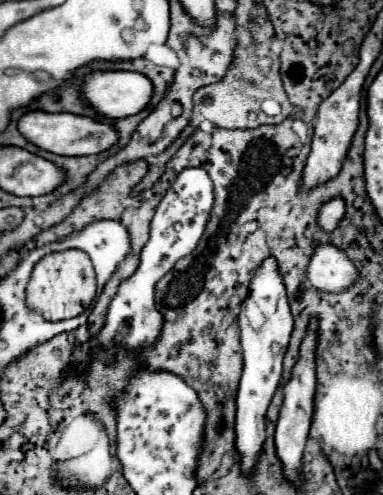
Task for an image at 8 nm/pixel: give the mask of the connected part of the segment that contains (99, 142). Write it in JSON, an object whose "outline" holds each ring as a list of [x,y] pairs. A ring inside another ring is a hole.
{"outline":[[[27,111],[17,121],[19,133],[39,149],[57,153],[57,155],[93,155],[109,149],[117,141],[117,129],[105,123],[99,123],[91,117],[81,117],[73,113],[45,113],[45,111]]]}

